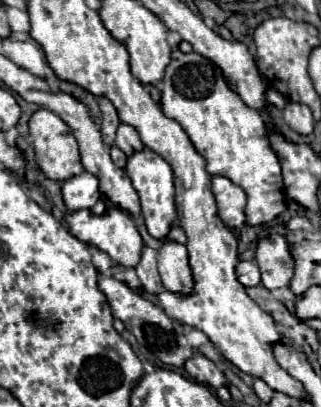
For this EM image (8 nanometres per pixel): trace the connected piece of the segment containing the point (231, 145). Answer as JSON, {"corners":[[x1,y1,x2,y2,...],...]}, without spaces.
{"corners":[[178,46,172,48,172,62,166,66,166,74,162,78,162,100,160,100,162,112,176,120,184,132,188,134,190,142,198,150,198,154,204,156,206,160,206,170,208,174,220,174,230,178,234,184,242,186,248,204,246,204,246,222,256,226,256,224,266,224,280,216,286,210,286,196,284,196,284,182,282,182,282,170,278,156,270,148,268,134,264,128,264,118,260,112,248,108,236,92,232,92,224,80,224,74,216,64,212,64,208,58,204,58,198,52,184,54]]}

